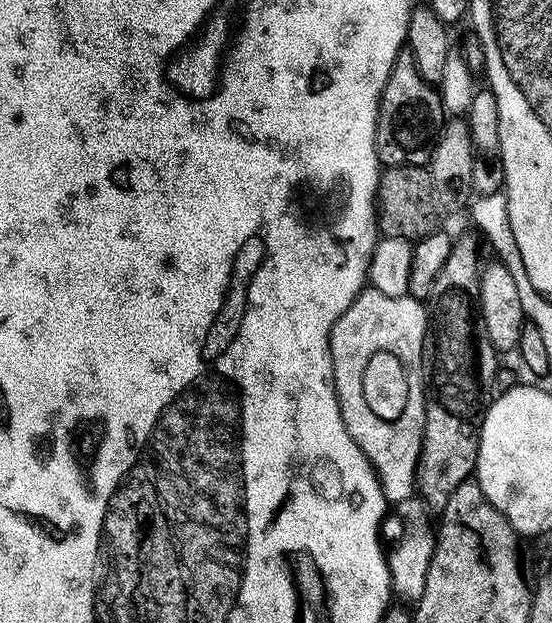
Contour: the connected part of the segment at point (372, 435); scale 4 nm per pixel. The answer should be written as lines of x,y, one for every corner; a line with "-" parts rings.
413,378
409,382
409,395
404,395
399,416
395,420
383,420
383,416
373,416
369,406
361,402
337,400
345,430
359,444
361,451
369,458
369,463
381,481
381,490
390,503
405,502
414,497
417,481
417,462
421,459
421,440
425,437
425,395
423,382

